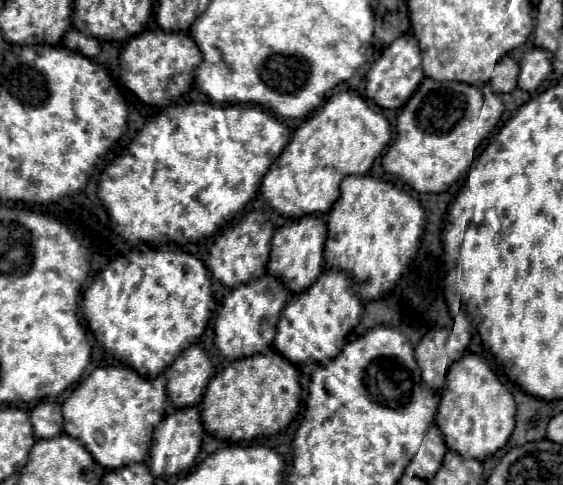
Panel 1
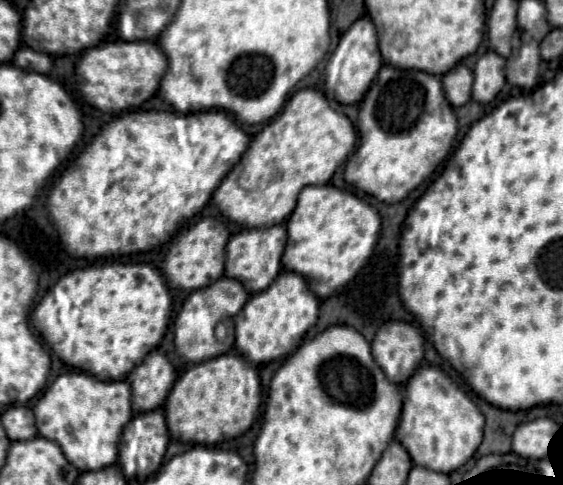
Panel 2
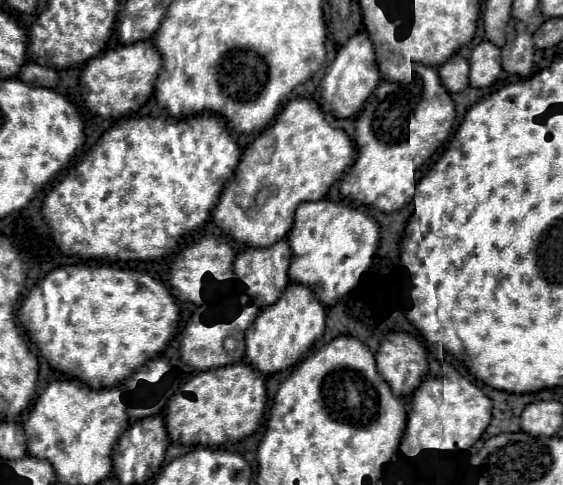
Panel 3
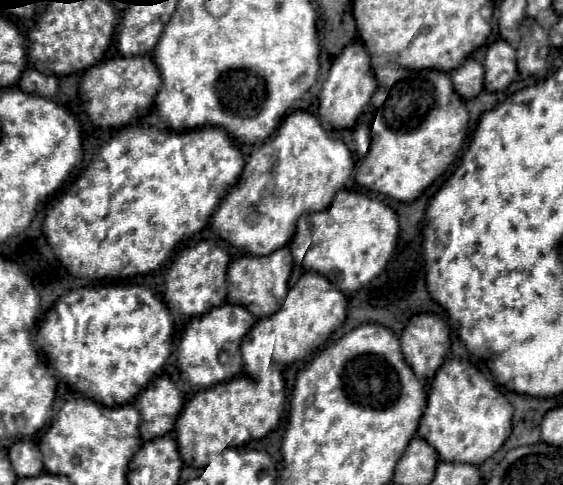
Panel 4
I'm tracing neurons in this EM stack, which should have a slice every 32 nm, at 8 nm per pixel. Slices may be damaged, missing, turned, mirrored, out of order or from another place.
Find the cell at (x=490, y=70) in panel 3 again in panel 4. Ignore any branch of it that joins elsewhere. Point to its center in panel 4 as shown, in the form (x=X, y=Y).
(x=501, y=65)

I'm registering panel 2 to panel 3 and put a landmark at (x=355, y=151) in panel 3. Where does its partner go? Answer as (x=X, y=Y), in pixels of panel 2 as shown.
(x=358, y=138)

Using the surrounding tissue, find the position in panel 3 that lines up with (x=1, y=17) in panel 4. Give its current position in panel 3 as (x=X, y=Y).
(x=2, y=11)

